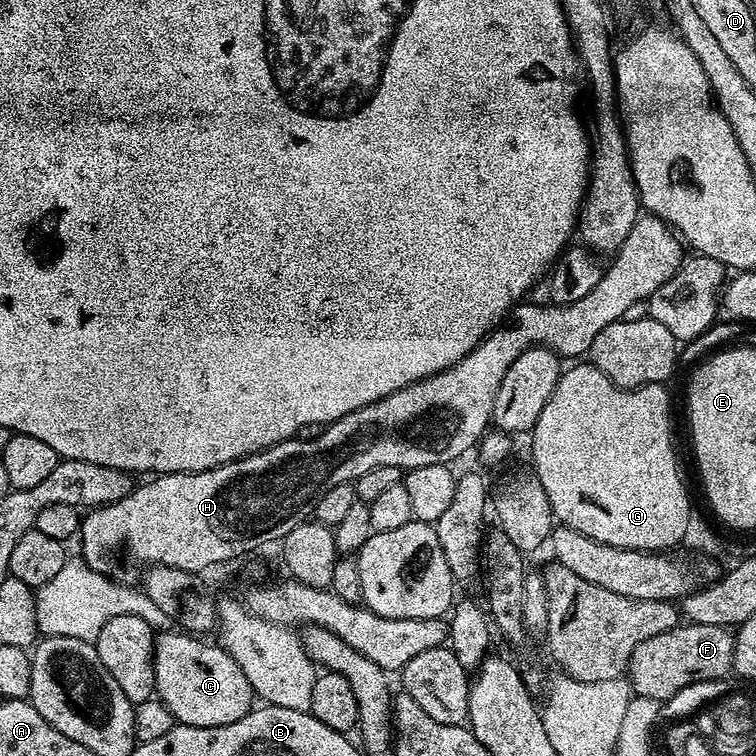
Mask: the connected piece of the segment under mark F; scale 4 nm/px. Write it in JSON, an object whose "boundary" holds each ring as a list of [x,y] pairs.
{"boundary":[[[684,622],[666,630],[666,634],[654,634],[654,638],[634,646],[626,679],[636,696],[663,702],[694,682],[725,679],[727,672],[733,671],[735,645],[736,637],[728,628]]]}

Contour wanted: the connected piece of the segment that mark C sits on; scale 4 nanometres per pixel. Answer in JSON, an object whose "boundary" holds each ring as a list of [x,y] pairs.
{"boundary":[[[172,630],[176,632],[161,631],[156,637],[156,691],[155,695],[170,710],[173,721],[176,724],[185,724],[186,726],[198,726],[199,728],[213,728],[214,726],[227,726],[230,722],[238,722],[247,712],[252,711],[254,707],[254,693],[250,682],[246,682],[246,674],[242,674],[242,666],[230,658],[230,654],[219,643],[207,644],[207,639],[201,638],[196,634],[189,634],[183,630]]]}

